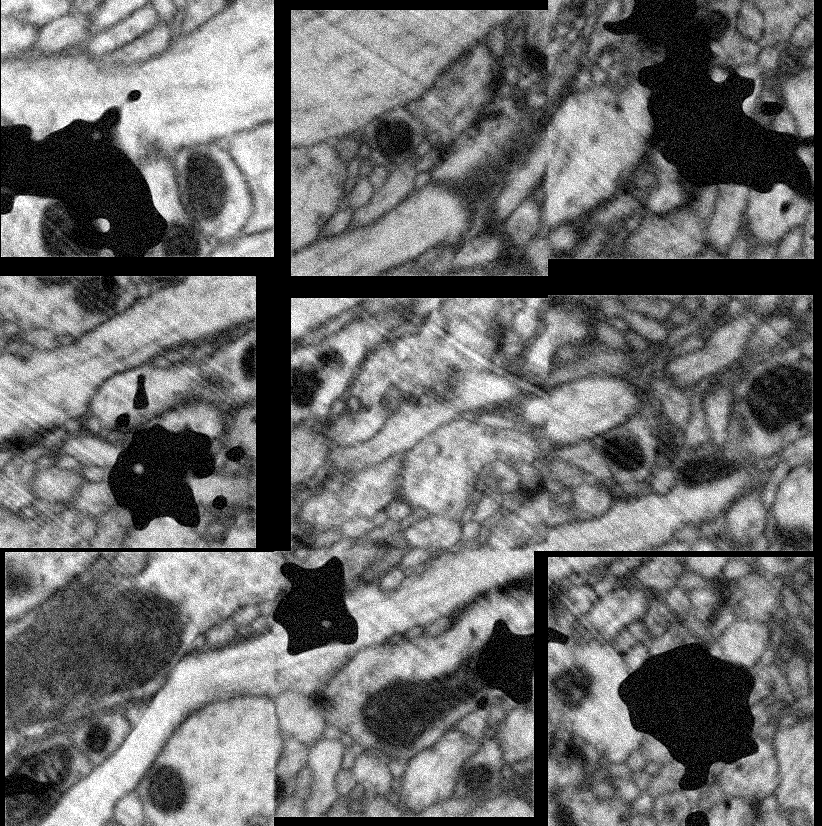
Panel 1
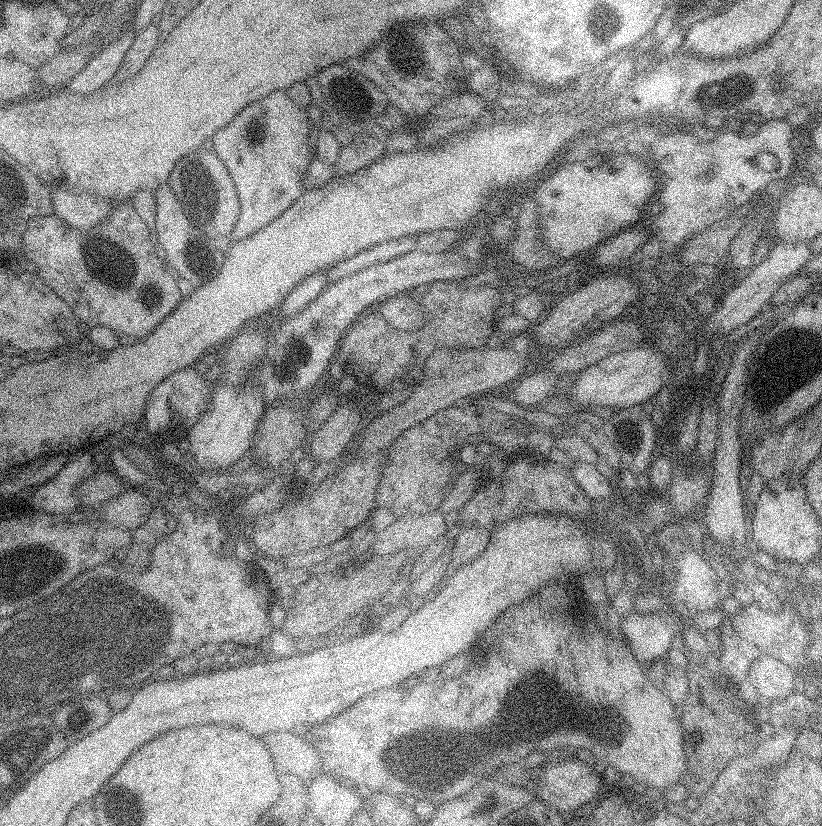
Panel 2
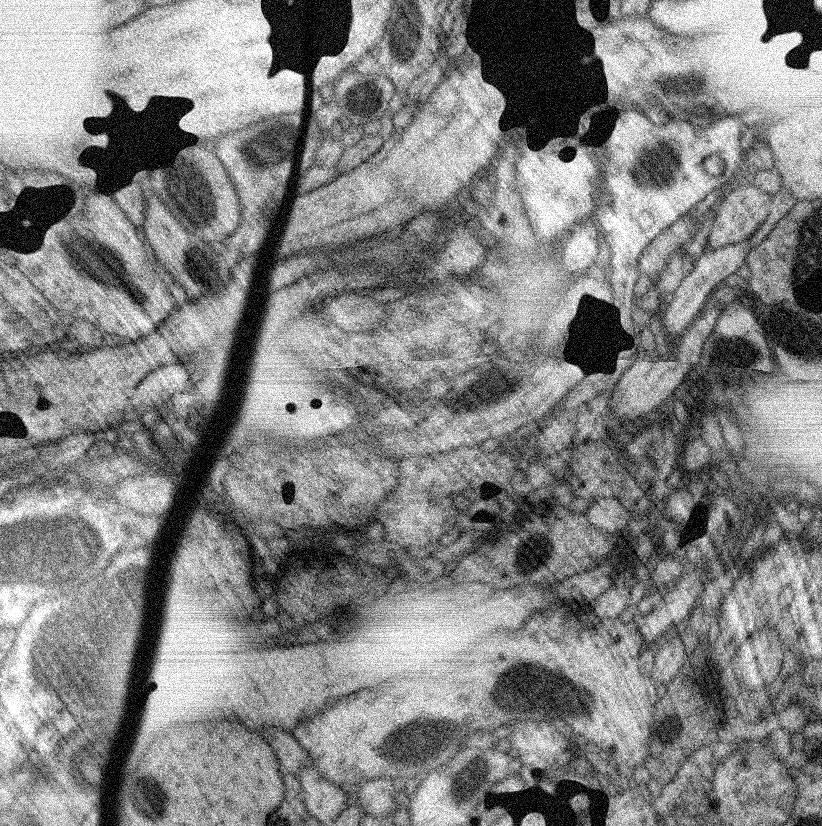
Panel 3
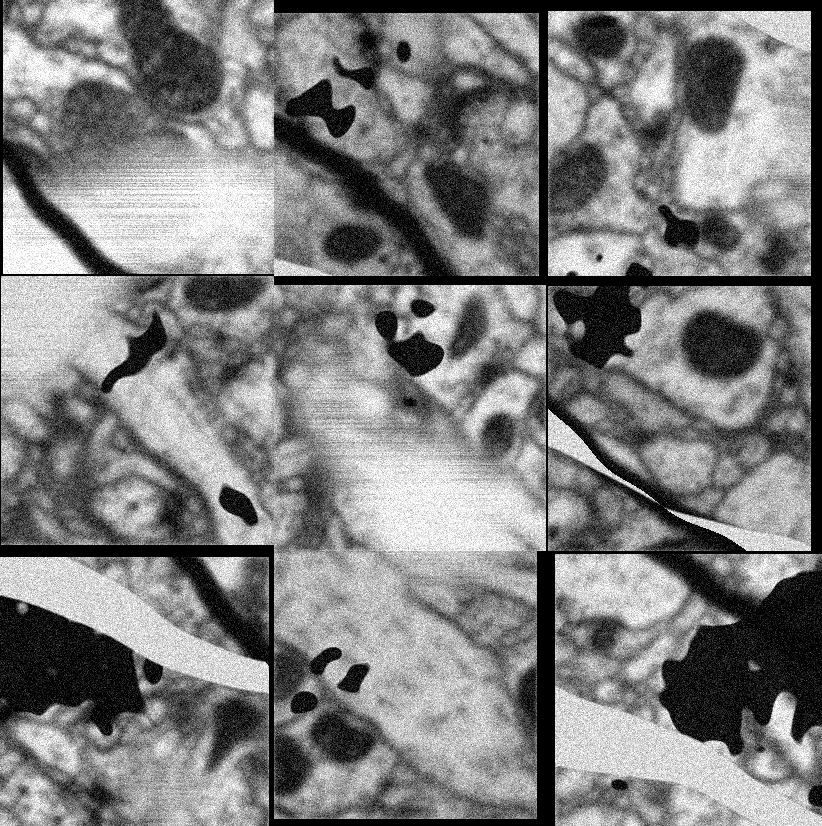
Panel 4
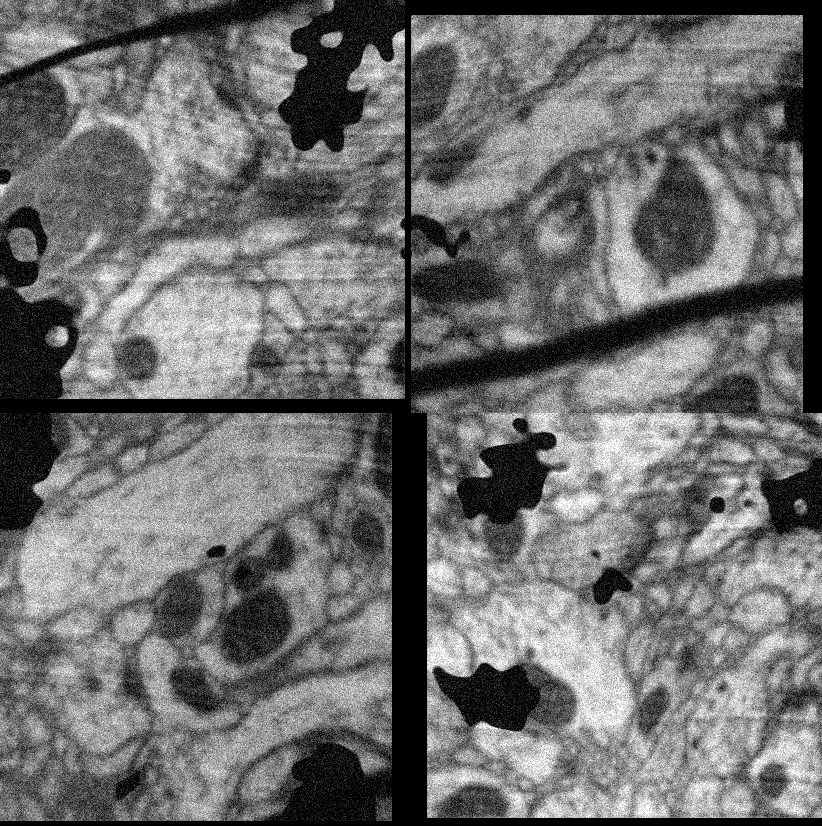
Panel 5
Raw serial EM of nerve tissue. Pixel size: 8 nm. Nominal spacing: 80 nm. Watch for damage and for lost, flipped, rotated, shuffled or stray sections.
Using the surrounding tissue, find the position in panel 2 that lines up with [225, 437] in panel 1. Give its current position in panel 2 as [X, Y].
[248, 452]

